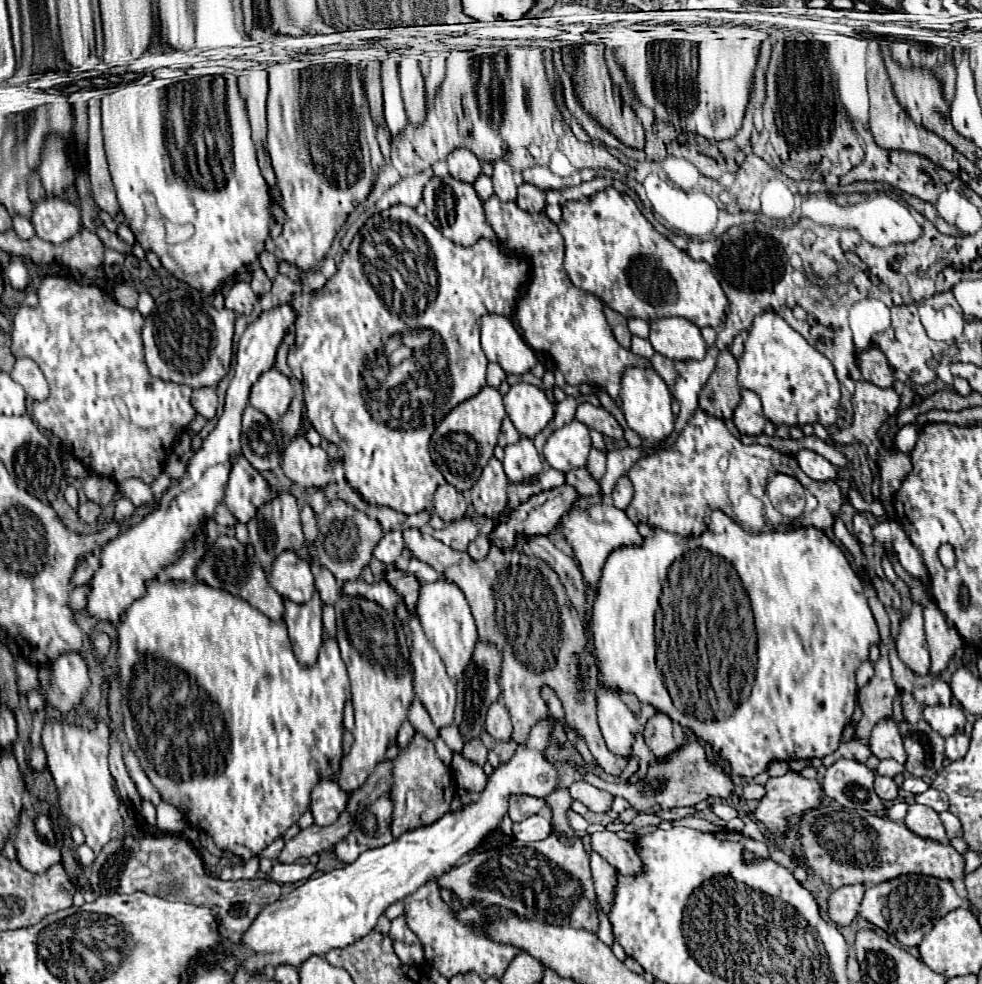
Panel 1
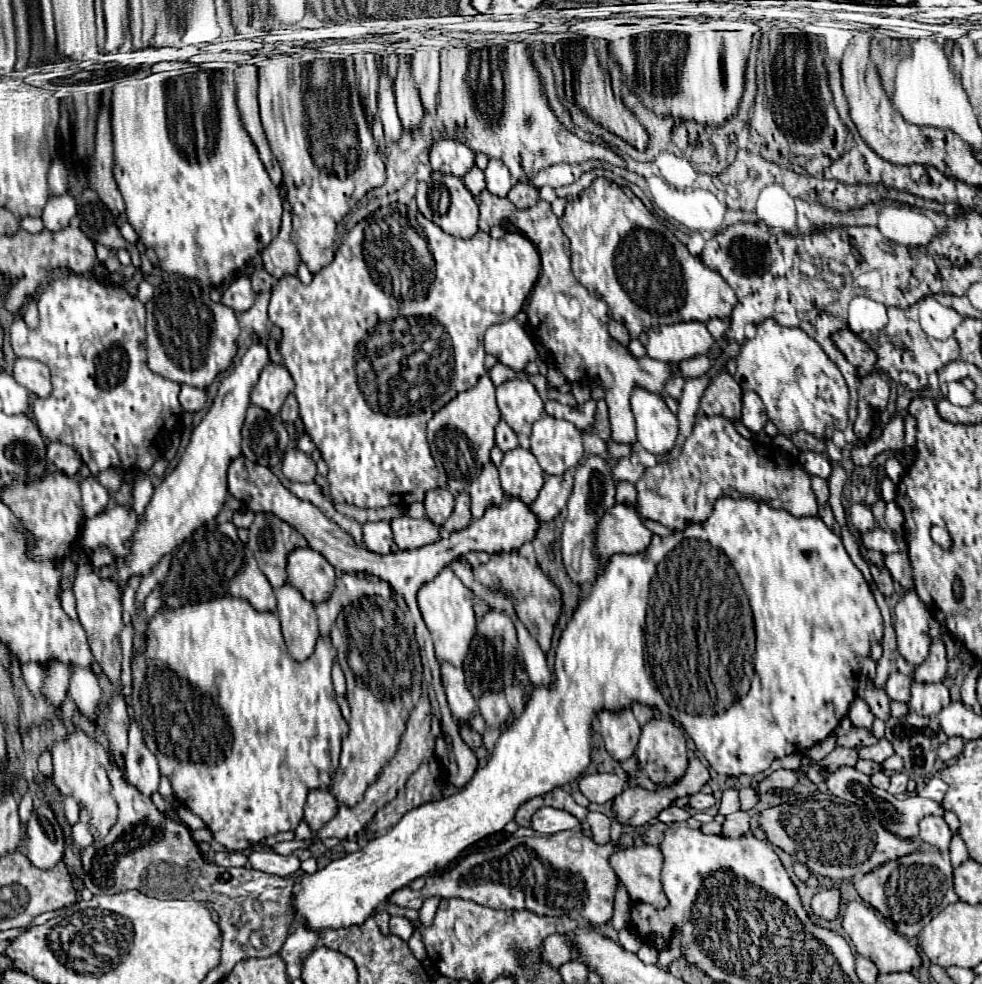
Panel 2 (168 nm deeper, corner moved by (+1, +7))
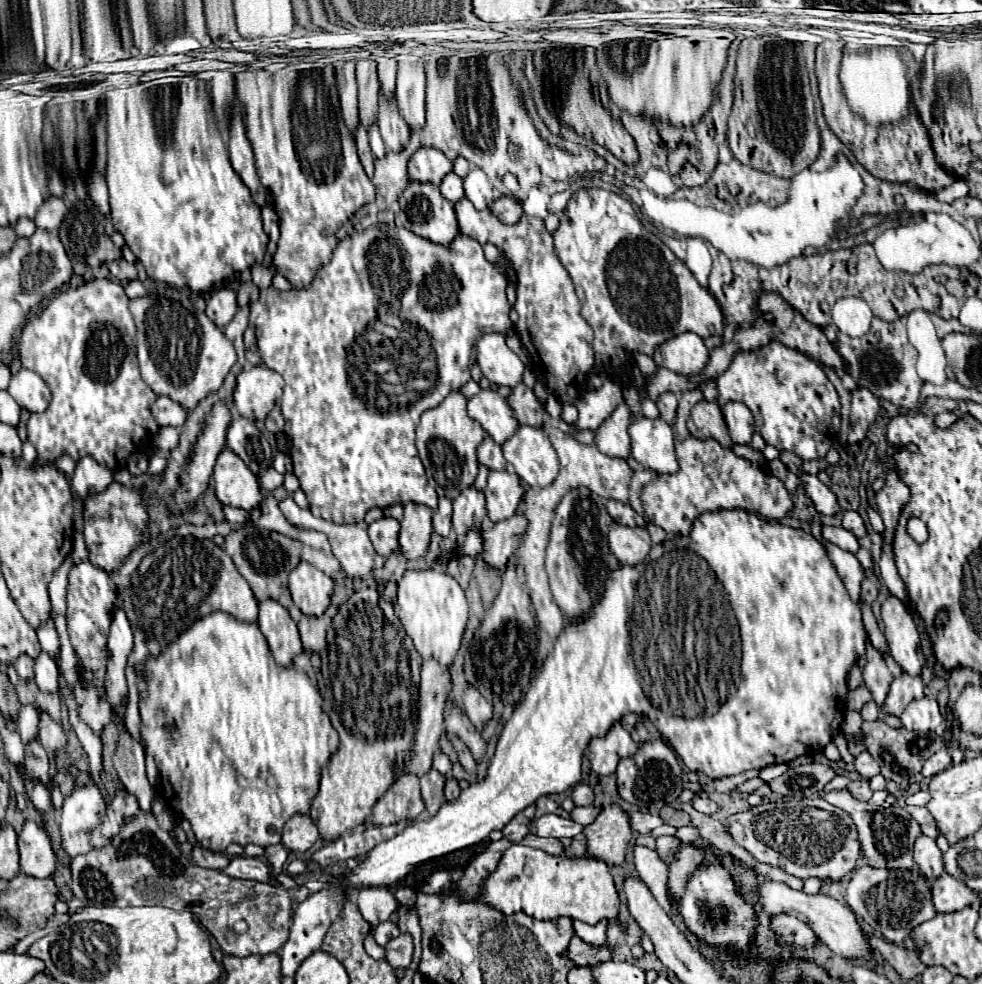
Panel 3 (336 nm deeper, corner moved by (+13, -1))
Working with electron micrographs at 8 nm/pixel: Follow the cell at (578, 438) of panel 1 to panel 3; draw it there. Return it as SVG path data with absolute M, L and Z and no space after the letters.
M520 426L504 444L506 462L530 486L548 486L560 470L556 450L540 428Z

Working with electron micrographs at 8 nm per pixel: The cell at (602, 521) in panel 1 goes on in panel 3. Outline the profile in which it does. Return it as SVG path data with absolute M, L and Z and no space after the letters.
M616 522L610 524L608 542L610 542L612 552L620 560L620 564L628 564L628 566L644 562L644 558L650 552L650 546L652 546L646 528L642 528L642 526L628 528L628 526L620 526Z

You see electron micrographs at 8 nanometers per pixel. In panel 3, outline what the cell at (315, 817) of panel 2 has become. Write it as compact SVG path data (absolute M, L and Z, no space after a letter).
M294 816L288 820L288 824L284 826L284 832L282 832L282 846L288 850L288 852L306 852L314 842L318 840L318 832L316 832L316 826L312 824L310 816Z

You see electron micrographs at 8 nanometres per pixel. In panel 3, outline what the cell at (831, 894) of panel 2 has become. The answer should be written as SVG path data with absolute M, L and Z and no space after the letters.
M778 914L770 918L770 928L774 932L774 936L778 934L784 946L814 946L816 944L816 934L812 932L812 928L808 928L808 924L804 924L802 920L788 916L788 914Z

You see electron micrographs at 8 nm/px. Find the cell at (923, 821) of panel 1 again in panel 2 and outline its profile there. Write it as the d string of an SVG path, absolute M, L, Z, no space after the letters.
M926 816L920 820L920 840L942 852L948 850L952 832L942 816Z

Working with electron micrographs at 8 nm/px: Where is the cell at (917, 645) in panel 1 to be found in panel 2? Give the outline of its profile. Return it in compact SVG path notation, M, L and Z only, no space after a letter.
M906 592L894 610L894 628L898 636L898 652L910 666L920 666L928 656L930 634L928 624L932 614L928 606L916 596L916 592Z

